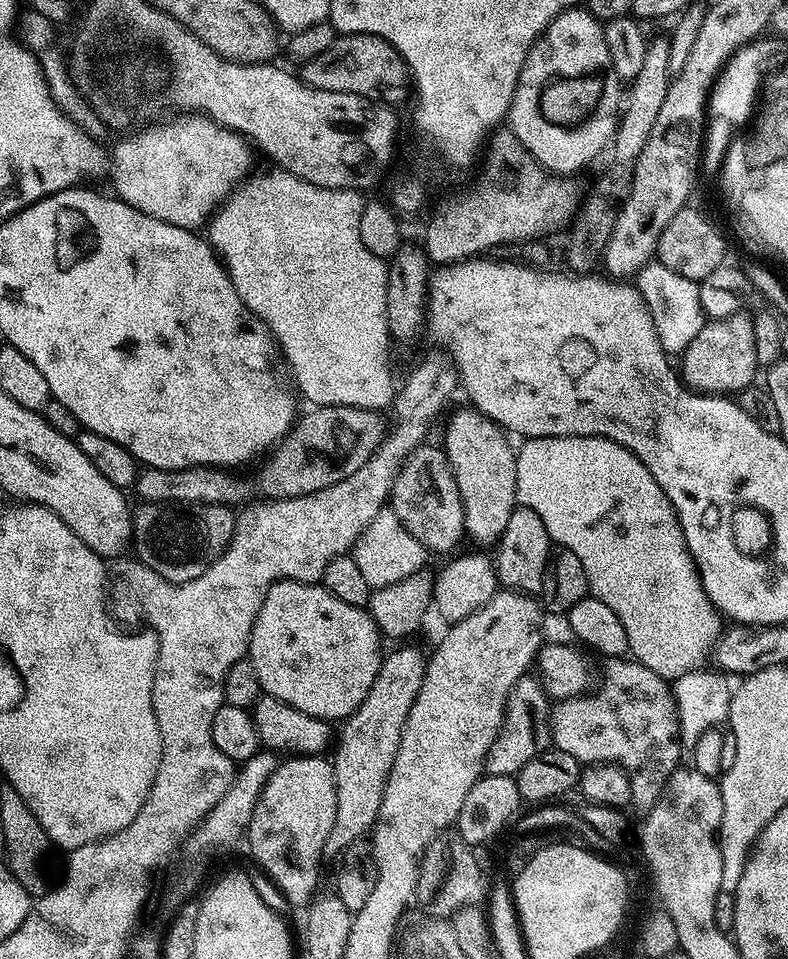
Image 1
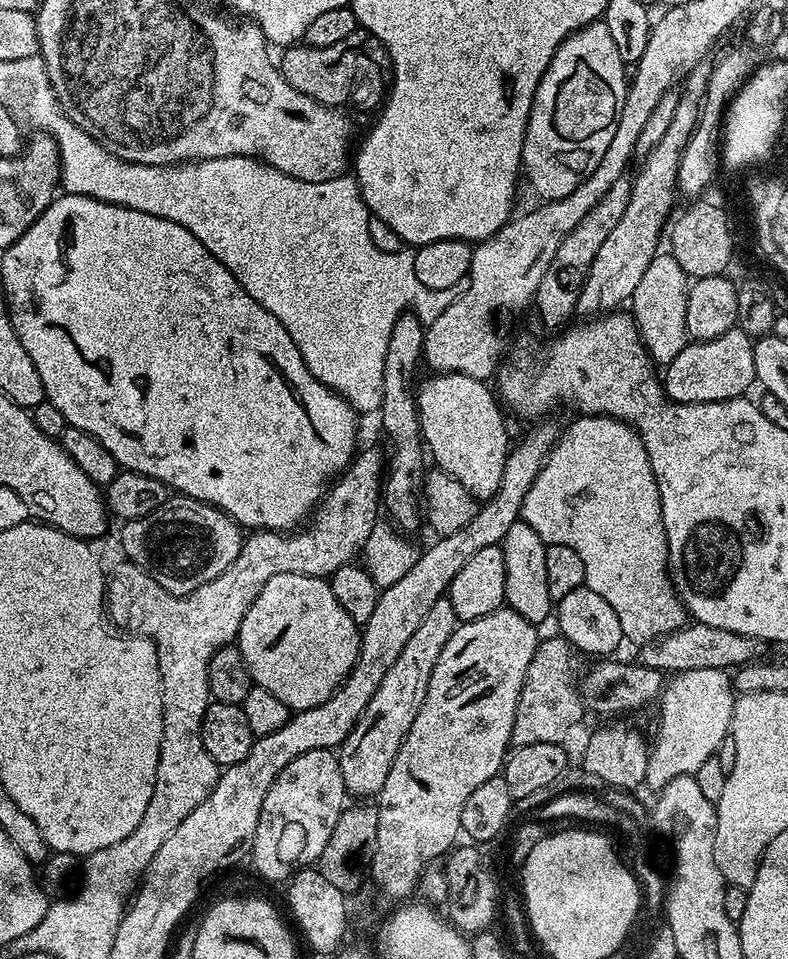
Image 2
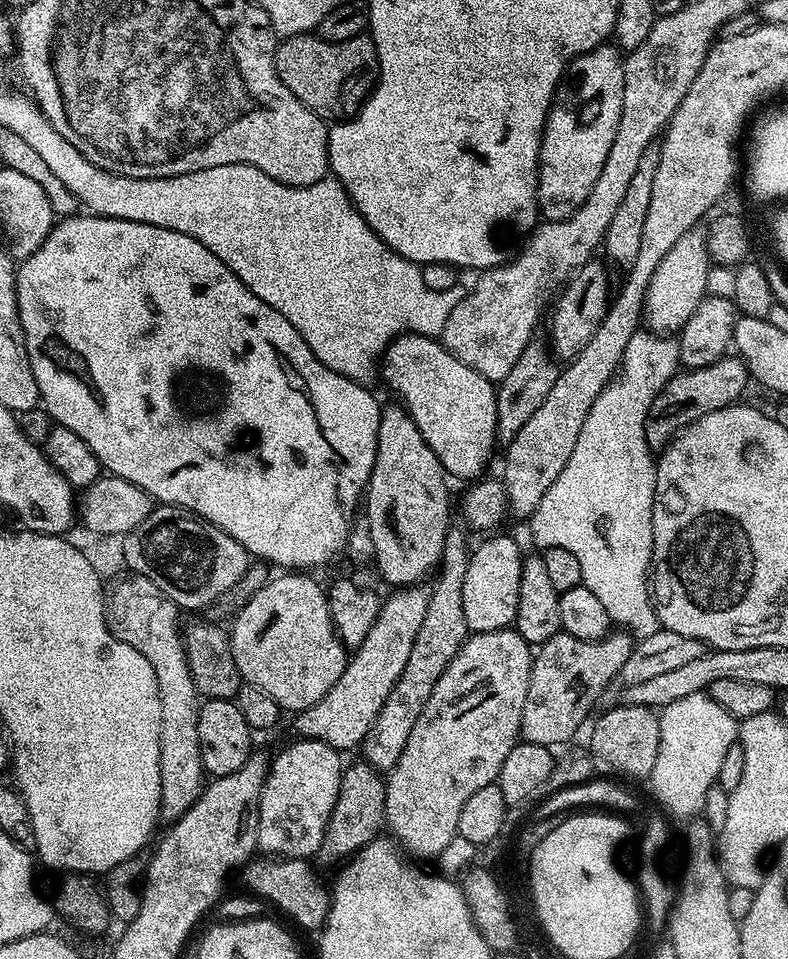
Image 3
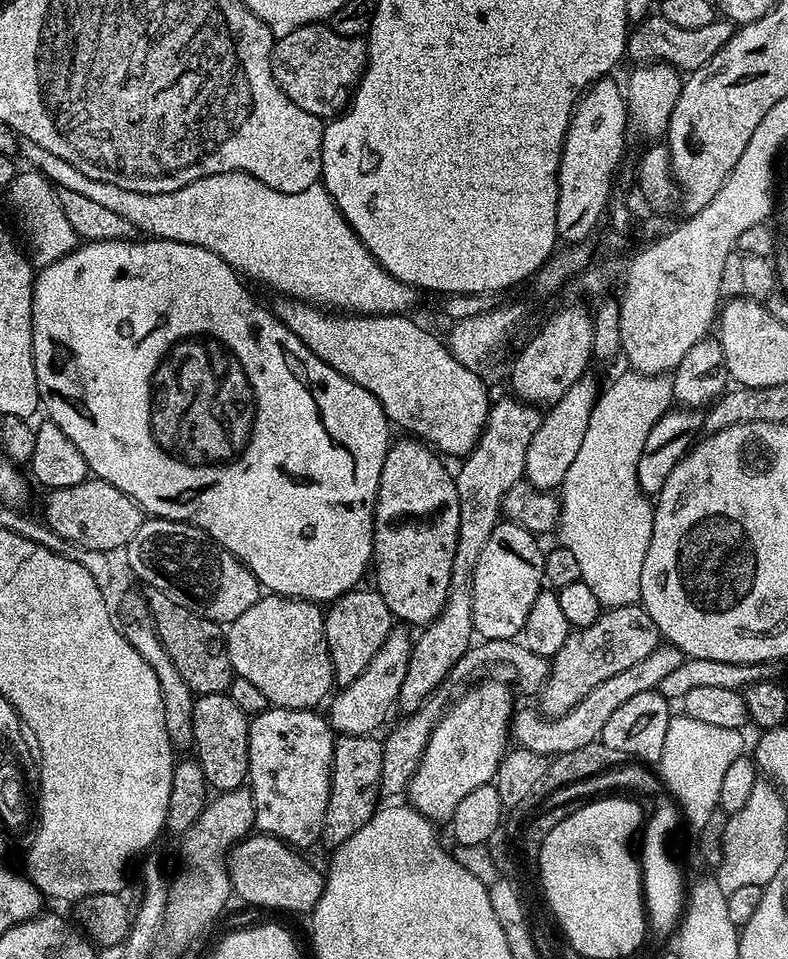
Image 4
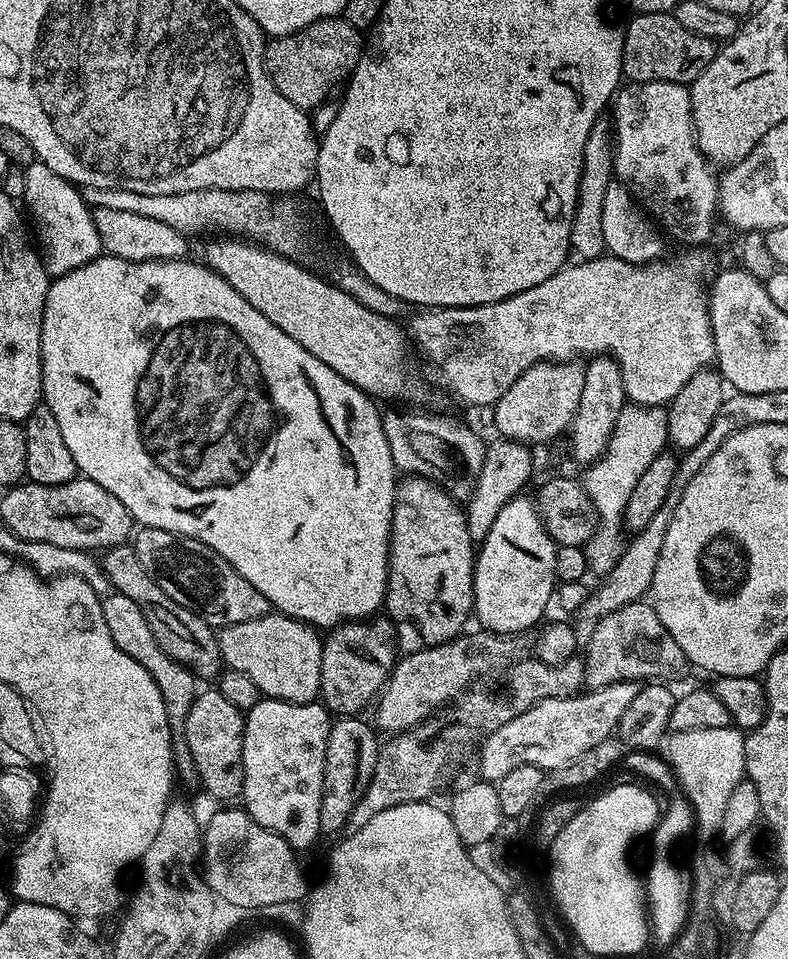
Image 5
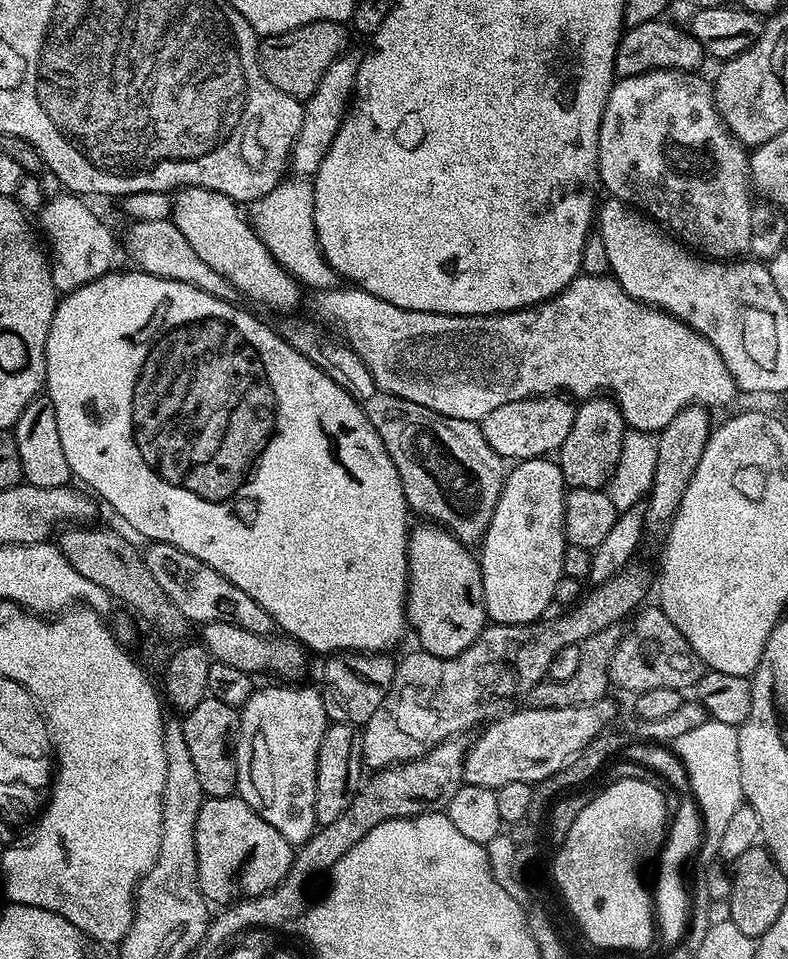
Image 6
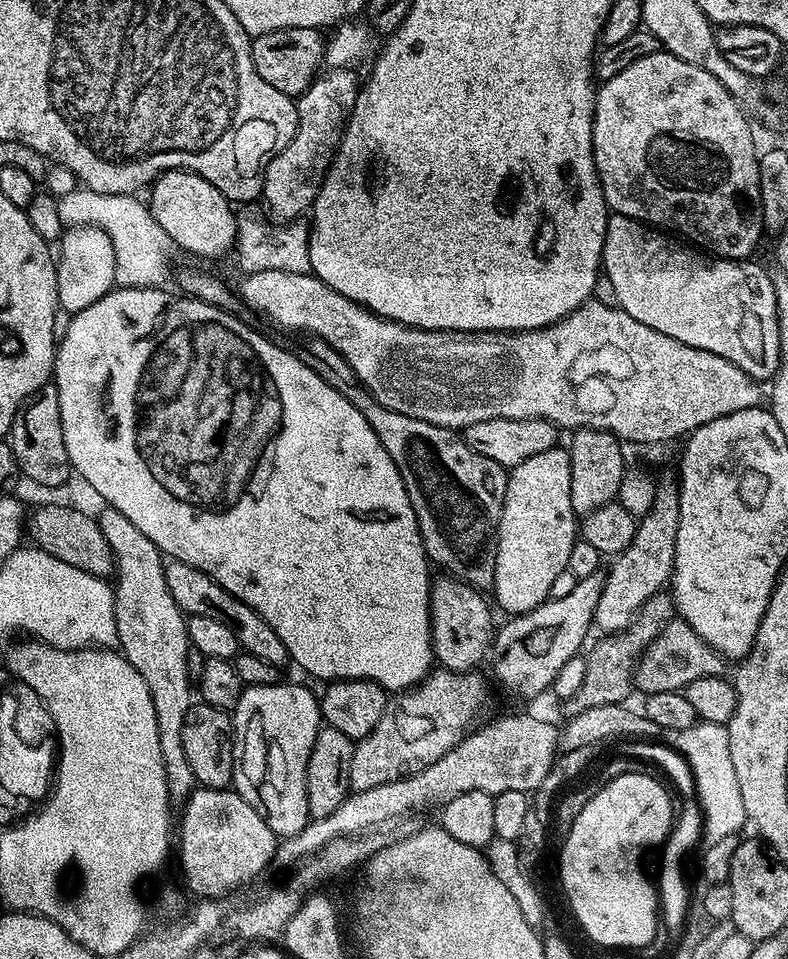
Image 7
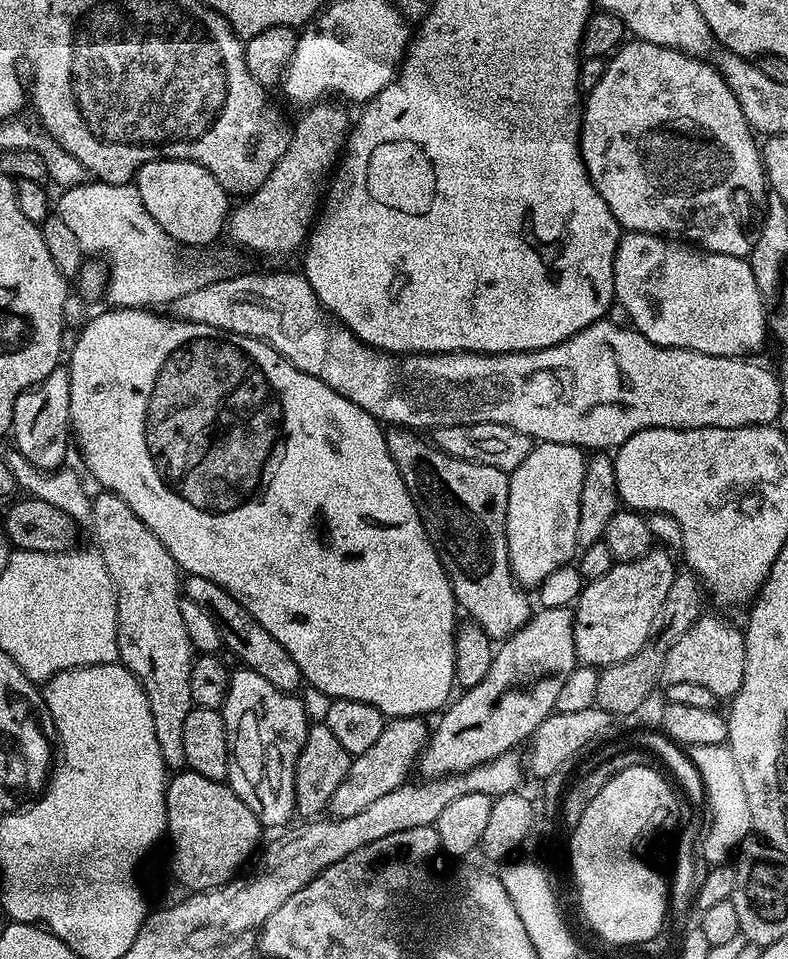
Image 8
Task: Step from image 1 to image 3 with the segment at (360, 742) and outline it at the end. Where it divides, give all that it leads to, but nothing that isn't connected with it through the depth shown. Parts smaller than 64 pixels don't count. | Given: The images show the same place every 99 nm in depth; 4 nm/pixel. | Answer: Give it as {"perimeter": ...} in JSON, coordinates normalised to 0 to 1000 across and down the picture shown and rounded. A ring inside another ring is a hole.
{"perimeter":[[[575,550],[566,557],[561,582],[551,601],[553,610],[547,610],[543,618],[546,632],[541,632],[541,644],[536,644],[530,665],[525,665],[520,687],[515,689],[515,699],[510,699],[510,707],[500,711],[495,728],[490,728],[490,734],[485,736],[459,777],[461,791],[484,807],[496,805],[505,795],[515,778],[515,770],[520,770],[520,761],[525,761],[525,753],[530,753],[530,745],[536,745],[551,715],[556,715],[556,707],[561,707],[561,699],[571,694],[576,682],[581,682],[581,678],[596,662],[591,653],[591,639],[586,637],[586,607],[591,604],[596,566],[594,567],[593,559],[595,556],[588,550],[584,551]]]}

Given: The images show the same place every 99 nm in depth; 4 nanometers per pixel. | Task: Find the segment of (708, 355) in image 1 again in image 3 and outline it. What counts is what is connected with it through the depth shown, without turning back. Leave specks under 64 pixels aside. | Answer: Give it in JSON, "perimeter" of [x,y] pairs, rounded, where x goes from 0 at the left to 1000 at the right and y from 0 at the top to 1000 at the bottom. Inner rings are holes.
{"perimeter":[[[925,369],[901,382],[874,384],[858,389],[850,398],[830,415],[822,429],[822,439],[817,441],[820,461],[829,469],[841,469],[848,466],[854,455],[865,446],[872,446],[886,436],[901,432],[906,428],[916,428],[935,420],[944,409],[944,404],[952,400],[952,389],[938,370]]]}

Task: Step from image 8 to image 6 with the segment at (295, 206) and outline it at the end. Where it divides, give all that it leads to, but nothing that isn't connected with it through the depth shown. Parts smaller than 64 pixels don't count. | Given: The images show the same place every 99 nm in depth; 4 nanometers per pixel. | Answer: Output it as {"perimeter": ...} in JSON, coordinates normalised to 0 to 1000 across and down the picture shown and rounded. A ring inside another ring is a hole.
{"perimeter":[[[438,53],[435,58],[419,65],[419,73],[414,73],[414,77],[409,77],[409,86],[404,86],[404,94],[398,94],[398,98],[393,98],[391,103],[385,105],[383,131],[378,136],[376,146],[371,149],[368,164],[369,178],[377,185],[400,185],[404,173],[409,173],[409,165],[414,165],[414,161],[429,140],[431,126],[437,124],[444,112],[447,97],[452,95],[452,82],[458,60],[456,53],[447,53]]]}

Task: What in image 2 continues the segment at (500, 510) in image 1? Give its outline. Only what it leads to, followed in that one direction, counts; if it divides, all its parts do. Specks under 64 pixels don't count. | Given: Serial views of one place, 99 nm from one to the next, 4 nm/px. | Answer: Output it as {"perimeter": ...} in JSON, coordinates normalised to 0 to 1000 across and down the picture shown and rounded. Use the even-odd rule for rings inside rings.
{"perimeter":[[[575,388],[544,393],[527,410],[528,423],[533,428],[533,453],[542,470],[547,479],[548,475],[553,479],[552,487],[586,503],[603,521],[621,521],[637,503],[647,470],[645,446],[640,443],[641,431],[626,406],[615,397]]]}

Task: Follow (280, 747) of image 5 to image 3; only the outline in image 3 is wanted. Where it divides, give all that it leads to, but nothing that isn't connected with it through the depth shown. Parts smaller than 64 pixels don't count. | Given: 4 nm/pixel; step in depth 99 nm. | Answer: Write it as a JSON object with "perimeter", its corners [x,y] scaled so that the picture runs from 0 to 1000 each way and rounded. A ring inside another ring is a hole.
{"perimeter":[[[376,770],[372,773],[372,776],[363,777],[352,788],[344,789],[340,810],[330,833],[325,882],[331,889],[345,895],[383,897],[400,894],[405,889],[411,867],[424,845],[424,836],[431,827],[434,796],[431,797],[433,785],[411,772]]]}

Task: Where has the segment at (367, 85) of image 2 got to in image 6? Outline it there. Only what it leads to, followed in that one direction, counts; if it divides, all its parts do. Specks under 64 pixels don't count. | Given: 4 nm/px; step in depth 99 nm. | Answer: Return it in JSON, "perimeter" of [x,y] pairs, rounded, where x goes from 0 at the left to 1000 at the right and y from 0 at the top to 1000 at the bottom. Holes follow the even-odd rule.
{"perimeter":[[[405,21],[352,38],[334,39],[325,47],[327,69],[336,81],[358,94],[358,98],[368,98],[385,106],[404,94],[404,86],[409,86],[409,77],[419,73],[419,65],[435,58],[443,49],[437,29],[435,24],[425,21]]]}

